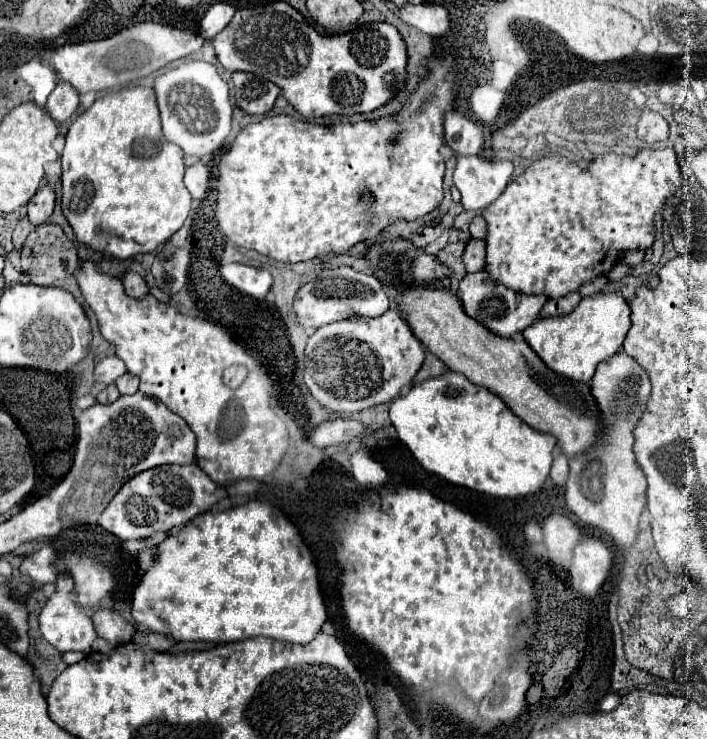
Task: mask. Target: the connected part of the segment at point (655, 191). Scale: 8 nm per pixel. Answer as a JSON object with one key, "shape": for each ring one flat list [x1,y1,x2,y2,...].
{"shape":[[643,149,635,157,605,153,605,155,599,155,595,161,591,161,587,169,581,169,577,163,565,159,559,153,549,153,547,157,533,161,519,177,515,177,507,185,507,191,503,191,503,195,499,199,495,199,495,203,491,203,491,207,485,207,485,211,483,211,483,219,487,221,485,271,497,283,501,283,513,291,519,291,523,295,545,295,547,299,559,299,559,297,565,297,573,291,579,291,585,283,591,283,593,279,597,279,601,275,607,275,617,265,617,261,621,259,623,253,629,253,629,251,631,253,635,253,635,251,645,253,653,247,653,243,655,243,655,215,663,213,667,199,677,195,677,191,683,187,683,181,687,181,687,177,681,171,681,163,679,163,675,149]]}

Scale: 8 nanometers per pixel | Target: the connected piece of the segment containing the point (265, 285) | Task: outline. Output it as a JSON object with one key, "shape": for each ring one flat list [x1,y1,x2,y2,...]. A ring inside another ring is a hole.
{"shape":[[241,263,223,265,221,277,243,295,249,295,253,299,265,299,265,293,271,287,271,273,267,269,257,269]]}

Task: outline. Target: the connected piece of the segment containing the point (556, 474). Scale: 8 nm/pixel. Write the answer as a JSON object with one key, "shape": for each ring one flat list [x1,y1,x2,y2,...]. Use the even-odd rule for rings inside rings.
{"shape":[[559,455,557,459,553,459,553,467,551,467,551,479,555,485,563,487,565,481,569,477,569,463,567,463,567,457,565,455]]}

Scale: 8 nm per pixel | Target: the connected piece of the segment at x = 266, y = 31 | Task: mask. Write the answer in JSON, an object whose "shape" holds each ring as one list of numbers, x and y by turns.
{"shape":[[275,1,255,9,239,9,229,27,223,29,217,37,213,37,211,43,215,47,219,63,229,73,255,73,275,83,289,99,289,103,307,119,329,115,353,117,371,113,387,105,405,87,407,81,407,45,397,27,389,23,371,23,359,25,357,29,343,35,323,37,315,33,315,29,307,25,307,21,283,1]]}

